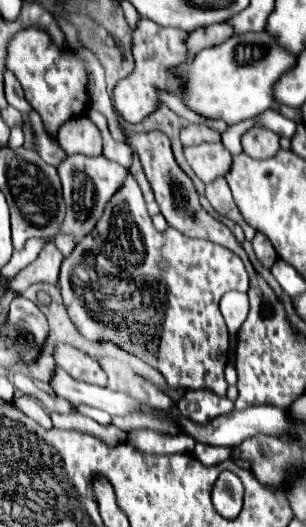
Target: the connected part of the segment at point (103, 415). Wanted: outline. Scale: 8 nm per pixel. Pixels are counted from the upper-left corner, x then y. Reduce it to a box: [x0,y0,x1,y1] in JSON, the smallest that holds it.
[77,404,112,426]

